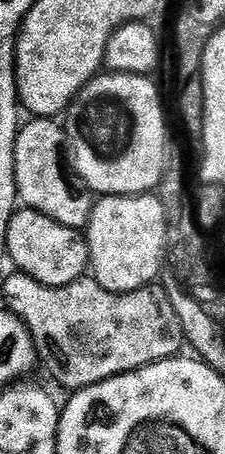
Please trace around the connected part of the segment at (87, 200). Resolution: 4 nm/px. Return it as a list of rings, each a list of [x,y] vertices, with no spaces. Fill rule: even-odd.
[[[30,118],[23,123],[22,129],[18,131],[18,137],[16,138],[16,186],[18,187],[18,198],[25,207],[60,222],[60,226],[82,230],[90,222],[96,196],[86,187],[86,183],[78,177],[78,173],[68,163],[68,156],[64,151],[66,147],[66,133],[63,125],[57,119]]]

